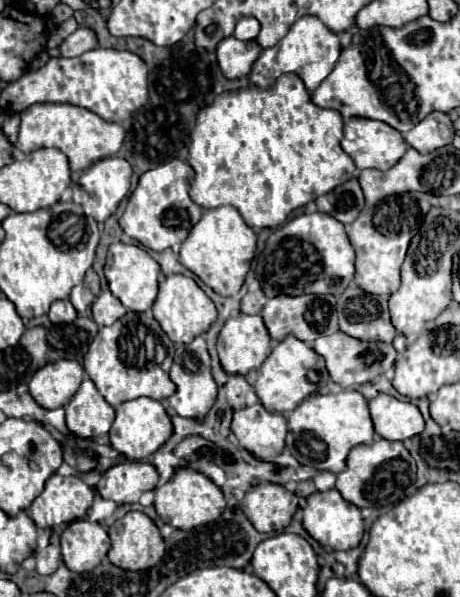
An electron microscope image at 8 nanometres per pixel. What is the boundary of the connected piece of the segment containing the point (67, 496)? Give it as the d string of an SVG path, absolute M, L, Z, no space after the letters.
M53 474L45 490L31 502L29 516L39 528L51 528L83 518L91 504L93 490L79 476Z

